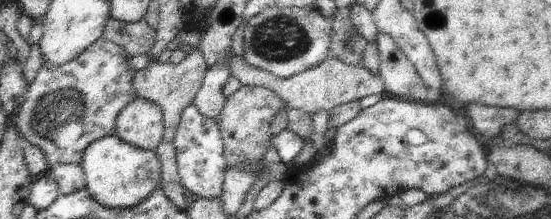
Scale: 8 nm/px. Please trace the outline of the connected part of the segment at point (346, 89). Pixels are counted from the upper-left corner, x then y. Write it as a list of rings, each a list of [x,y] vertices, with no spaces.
[[[233,56],[229,63],[229,71],[233,77],[241,81],[243,86],[263,86],[275,90],[279,97],[287,103],[289,110],[301,109],[309,114],[319,110],[329,112],[334,107],[352,101],[361,101],[367,96],[385,92],[385,85],[380,76],[372,75],[371,71],[364,66],[349,65],[349,63],[341,61],[339,57],[327,58],[321,65],[285,79],[275,77],[267,70],[249,65],[243,56]]]

